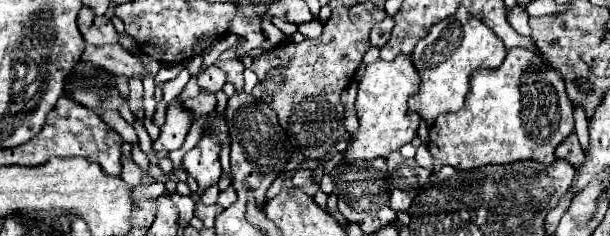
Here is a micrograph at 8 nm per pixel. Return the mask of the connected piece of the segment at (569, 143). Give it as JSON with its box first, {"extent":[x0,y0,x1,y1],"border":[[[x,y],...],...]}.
{"extent":[555,132,585,170],"border":[[[573,132],[563,144],[557,146],[555,158],[557,158],[557,160],[567,160],[571,166],[575,166],[575,168],[579,170],[579,164],[583,164],[585,154],[583,154],[583,150],[581,150],[581,146],[579,146],[579,140],[577,140],[577,134],[575,134],[575,132]]]}

